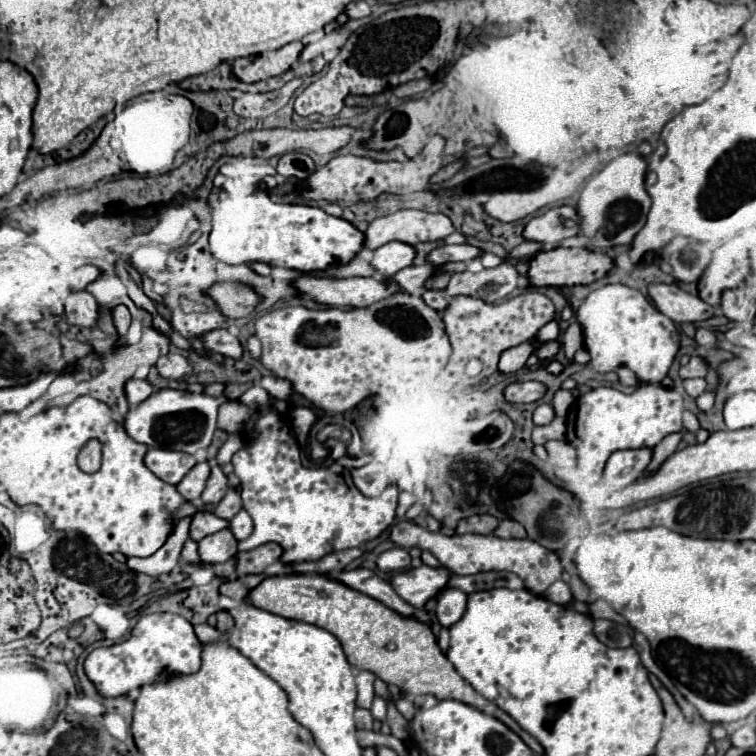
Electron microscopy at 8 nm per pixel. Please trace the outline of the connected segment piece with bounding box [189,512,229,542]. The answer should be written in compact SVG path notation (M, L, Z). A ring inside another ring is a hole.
M199 512L199 514L193 516L189 536L199 542L201 538L205 538L205 536L209 536L213 532L223 530L225 526L229 526L229 522L227 520L219 520L213 512Z

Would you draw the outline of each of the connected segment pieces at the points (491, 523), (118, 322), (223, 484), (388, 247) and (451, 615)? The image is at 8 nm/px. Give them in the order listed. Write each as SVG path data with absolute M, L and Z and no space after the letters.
M477 514L471 518L465 518L459 522L457 526L457 534L467 534L467 532L475 532L475 534L493 534L497 528L499 520L495 516L489 514Z
M119 304L119 306L115 306L115 308L111 308L111 316L113 316L113 324L115 324L115 328L117 328L117 342L115 342L115 346L125 346L127 344L127 330L129 330L129 326L131 326L131 314L129 314L129 310L127 310L127 306L123 306L123 304Z
M213 464L213 466L211 466L211 476L209 476L207 488L203 490L201 500L203 500L205 504L213 504L213 506L217 506L217 504L221 502L221 498L225 496L227 488L229 488L229 484L227 484L227 476L223 474L223 470L221 470L219 464Z
M387 242L383 244L381 248L373 250L373 268L383 274L383 276L393 276L395 272L407 268L413 264L415 260L415 248L411 244L405 244L405 242Z
M457 588L445 590L439 596L437 608L435 608L437 618L439 618L441 626L445 626L445 628L449 628L455 622L459 622L463 618L465 610L467 610L467 594L461 592L461 590L457 590Z

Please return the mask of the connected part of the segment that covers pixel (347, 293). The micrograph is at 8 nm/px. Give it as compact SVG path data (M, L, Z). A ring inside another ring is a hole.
M309 274L297 278L293 282L293 288L299 294L311 296L319 304L353 308L365 308L399 290L395 284L383 284L375 278L319 278Z

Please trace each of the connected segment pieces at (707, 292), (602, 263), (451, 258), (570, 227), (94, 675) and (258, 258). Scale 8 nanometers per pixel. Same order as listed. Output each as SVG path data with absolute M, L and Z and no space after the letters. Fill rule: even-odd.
M727 242L713 252L713 260L697 282L699 298L707 304L719 306L725 288L737 288L749 274L749 258L739 246Z
M553 248L553 250L541 250L535 256L529 258L529 270L527 270L527 282L531 288L537 286L553 286L553 288L571 288L579 284L591 284L595 280L601 280L605 274L609 274L613 268L613 262L603 252L591 252L587 248Z
M459 244L459 246L441 246L435 248L427 260L433 264L443 264L443 262L467 262L473 258L481 256L481 248L471 246L471 244Z
M573 206L551 208L541 216L535 216L523 228L523 238L541 242L541 244L557 244L563 238L579 234L579 216Z
M169 612L141 616L129 640L93 650L85 660L85 672L103 696L121 696L149 682L159 682L163 672L191 674L201 666L202 645L194 634L194 626L182 616Z
M265 190L241 198L221 198L211 212L211 254L225 264L265 262L299 272L327 270L349 264L365 244L365 234L345 218L335 218L315 206L275 204Z

